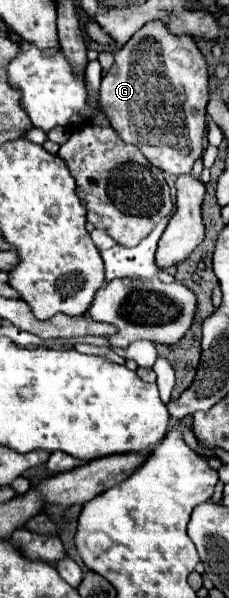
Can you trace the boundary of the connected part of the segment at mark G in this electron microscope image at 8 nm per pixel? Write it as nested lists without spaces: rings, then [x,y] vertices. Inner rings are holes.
[[[160,21],[146,23],[132,39],[114,53],[114,67],[102,77],[100,101],[110,117],[112,129],[122,141],[136,145],[142,155],[158,169],[172,175],[192,171],[196,159],[202,157],[202,139],[206,131],[206,105],[210,101],[208,65],[192,37],[172,35]]]

